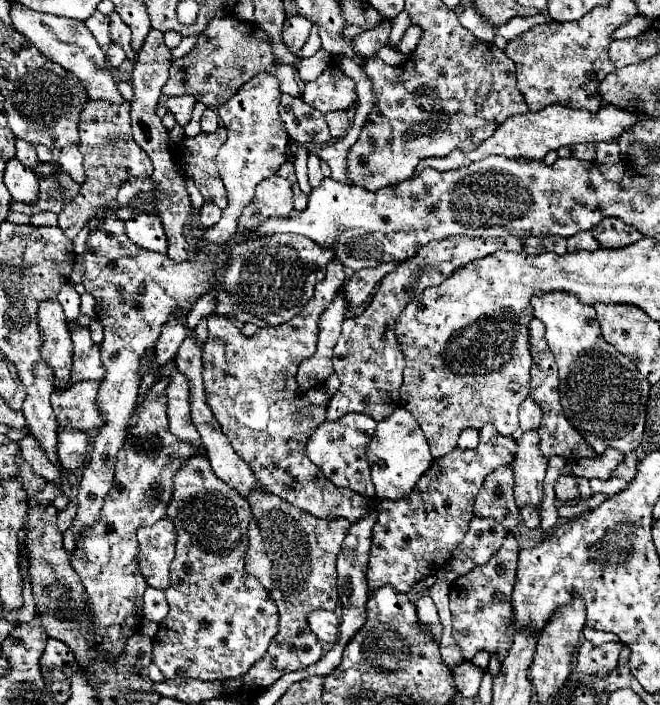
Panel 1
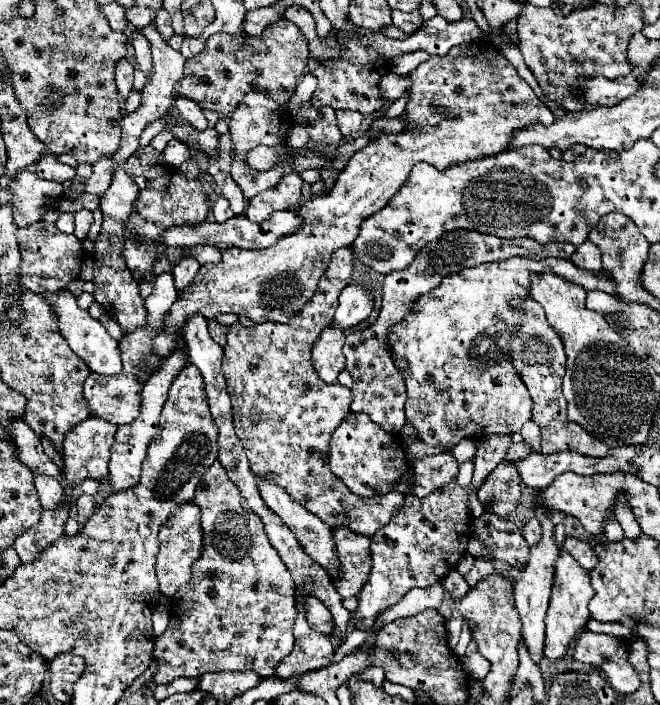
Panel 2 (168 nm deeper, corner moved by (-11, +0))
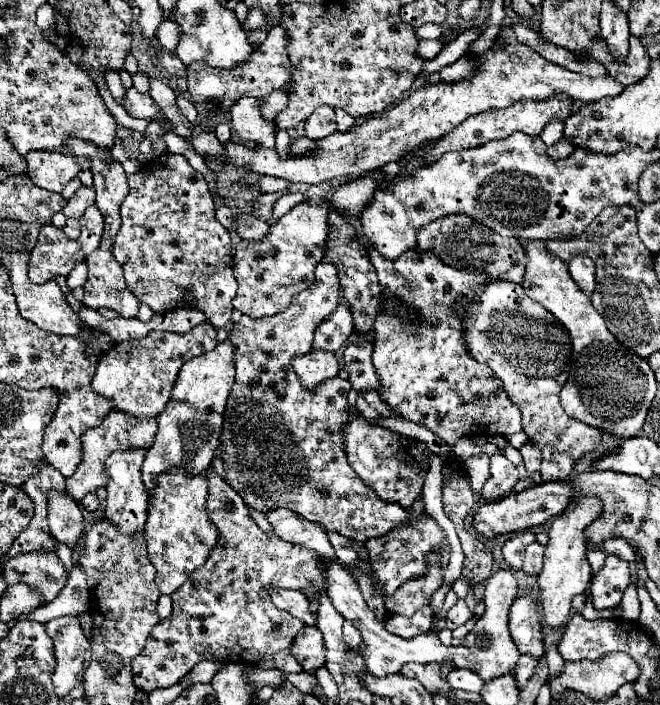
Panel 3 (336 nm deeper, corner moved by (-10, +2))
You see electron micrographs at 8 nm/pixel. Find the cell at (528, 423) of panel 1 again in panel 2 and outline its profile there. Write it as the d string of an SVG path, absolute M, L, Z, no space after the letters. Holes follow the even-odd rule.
M528 419L520 431L524 435L524 443L528 443L532 447L532 451L540 451L540 427Z

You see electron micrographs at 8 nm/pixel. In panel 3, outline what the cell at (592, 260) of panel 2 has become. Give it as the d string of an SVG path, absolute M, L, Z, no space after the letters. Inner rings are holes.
M579 255L579 257L573 257L567 263L567 267L569 267L569 273L571 273L573 281L579 285L579 289L587 297L591 297L591 293L595 289L595 265L593 265L593 261L589 257Z

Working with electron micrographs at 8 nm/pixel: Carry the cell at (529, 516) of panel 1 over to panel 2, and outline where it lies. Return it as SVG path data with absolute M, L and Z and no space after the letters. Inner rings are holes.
M530 519L526 525L524 525L524 529L522 529L522 533L524 533L524 539L528 541L528 545L536 545L538 541L540 541L540 523L536 521L536 519Z

